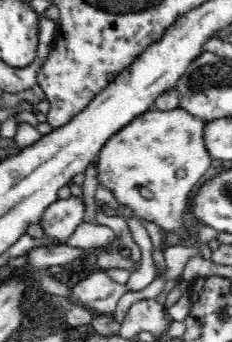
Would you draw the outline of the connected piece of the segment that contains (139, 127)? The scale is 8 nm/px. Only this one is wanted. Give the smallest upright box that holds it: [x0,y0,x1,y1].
[96,107,213,243]

